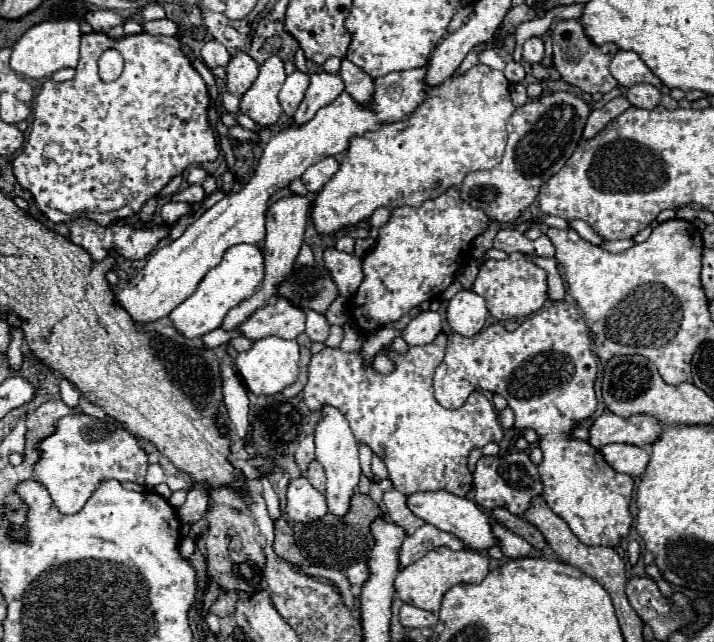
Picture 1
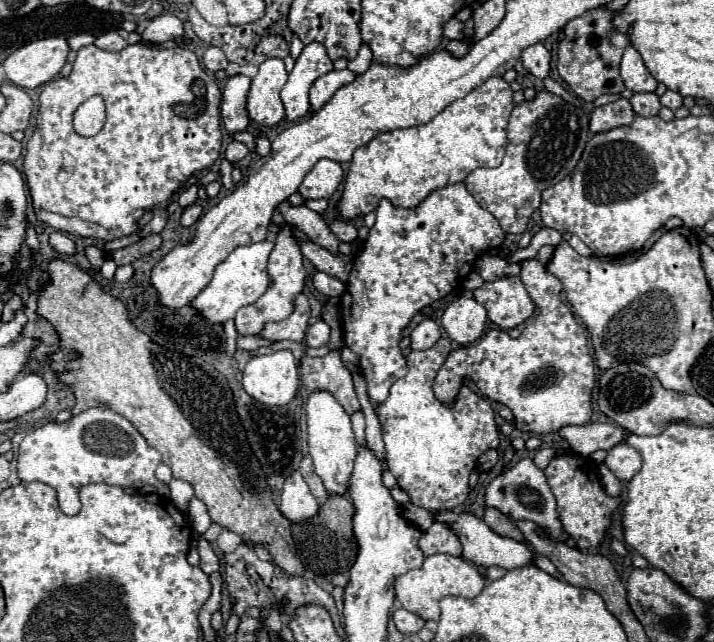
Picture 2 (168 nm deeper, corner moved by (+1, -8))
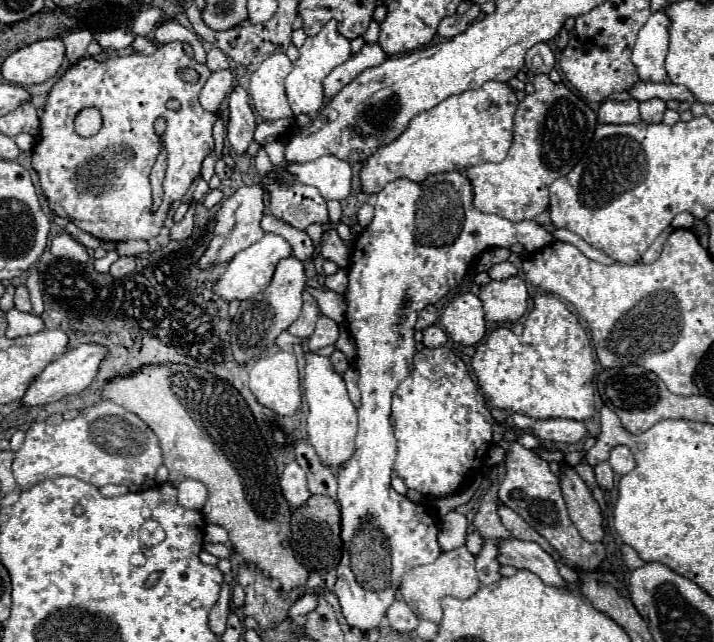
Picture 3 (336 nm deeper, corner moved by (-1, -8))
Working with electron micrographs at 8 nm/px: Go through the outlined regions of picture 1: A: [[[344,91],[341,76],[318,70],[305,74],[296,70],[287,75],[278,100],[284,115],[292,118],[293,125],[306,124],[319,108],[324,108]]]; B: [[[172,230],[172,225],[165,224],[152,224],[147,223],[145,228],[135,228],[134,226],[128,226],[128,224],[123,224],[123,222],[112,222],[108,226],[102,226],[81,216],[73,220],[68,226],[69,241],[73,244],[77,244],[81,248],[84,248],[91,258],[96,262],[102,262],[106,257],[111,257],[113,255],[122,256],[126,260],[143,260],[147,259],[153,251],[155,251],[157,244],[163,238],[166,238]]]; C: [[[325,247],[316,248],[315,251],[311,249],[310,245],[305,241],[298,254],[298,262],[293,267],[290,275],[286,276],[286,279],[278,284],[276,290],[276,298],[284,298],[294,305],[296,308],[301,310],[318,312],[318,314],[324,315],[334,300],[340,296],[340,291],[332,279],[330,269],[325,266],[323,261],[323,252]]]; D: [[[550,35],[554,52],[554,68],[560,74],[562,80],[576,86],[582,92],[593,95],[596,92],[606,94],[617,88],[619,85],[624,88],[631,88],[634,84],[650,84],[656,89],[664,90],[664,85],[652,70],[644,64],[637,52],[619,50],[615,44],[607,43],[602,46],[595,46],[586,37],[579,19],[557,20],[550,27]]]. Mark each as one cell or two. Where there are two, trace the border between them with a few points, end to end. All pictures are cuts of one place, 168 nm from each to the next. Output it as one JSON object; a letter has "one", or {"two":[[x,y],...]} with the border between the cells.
{"A":{"two":[[310,74],[305,94],[293,113],[292,118]]},"B":"one","C":{"two":[[314,251],[315,263],[313,265],[297,263]]},"D":{"two":[[619,50],[613,56],[608,66],[609,73],[618,85]]}}

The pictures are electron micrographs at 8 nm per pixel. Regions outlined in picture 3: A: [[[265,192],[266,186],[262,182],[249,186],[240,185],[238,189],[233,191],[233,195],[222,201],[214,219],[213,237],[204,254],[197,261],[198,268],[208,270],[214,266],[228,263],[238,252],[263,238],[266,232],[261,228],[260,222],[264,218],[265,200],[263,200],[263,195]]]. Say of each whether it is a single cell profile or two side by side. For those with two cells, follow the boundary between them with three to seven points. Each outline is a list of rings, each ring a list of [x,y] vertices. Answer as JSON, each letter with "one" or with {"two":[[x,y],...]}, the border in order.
{"A":"one"}

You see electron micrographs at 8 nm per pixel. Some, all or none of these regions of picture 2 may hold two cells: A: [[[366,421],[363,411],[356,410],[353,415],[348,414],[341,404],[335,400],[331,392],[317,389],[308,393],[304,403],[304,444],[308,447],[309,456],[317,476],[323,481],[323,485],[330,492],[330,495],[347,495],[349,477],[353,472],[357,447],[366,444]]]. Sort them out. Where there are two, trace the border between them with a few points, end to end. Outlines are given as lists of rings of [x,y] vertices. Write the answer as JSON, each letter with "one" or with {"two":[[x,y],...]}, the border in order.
{"A":{"two":[[350,415],[353,435],[358,445]]}}

